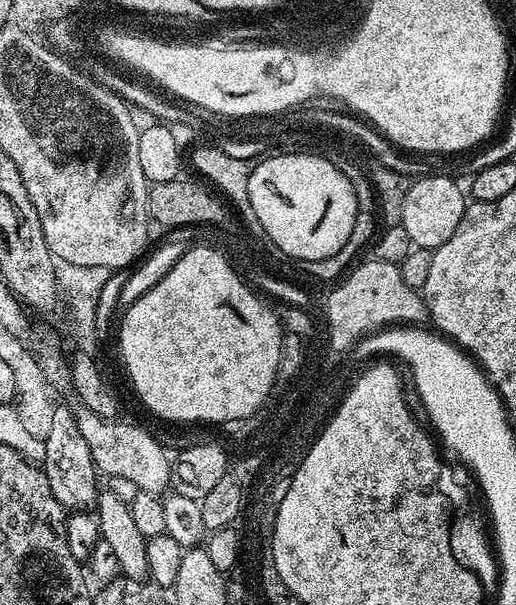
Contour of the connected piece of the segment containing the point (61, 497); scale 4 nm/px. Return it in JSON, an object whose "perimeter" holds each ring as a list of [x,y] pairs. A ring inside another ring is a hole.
{"perimeter":[[[61,403],[55,407],[51,422],[50,432],[43,442],[45,453],[41,460],[49,489],[53,497],[57,497],[57,501],[65,509],[85,511],[94,508],[97,503],[97,486],[95,485],[99,479],[99,473],[68,404]]]}

